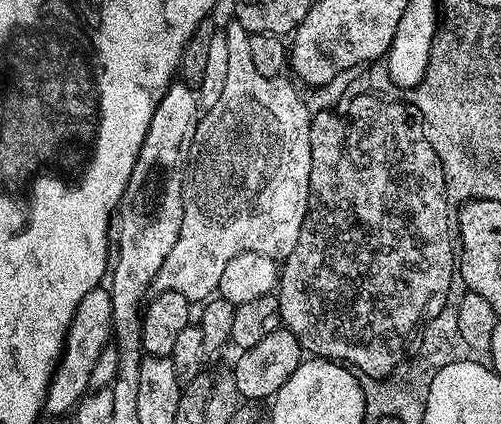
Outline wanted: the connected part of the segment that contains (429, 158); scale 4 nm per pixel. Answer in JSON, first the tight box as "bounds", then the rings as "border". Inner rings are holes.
{"bounds":[275,92,455,380],"border":[[[369,92],[356,93],[347,104],[347,112],[341,114],[331,110],[317,111],[312,115],[309,124],[311,134],[311,178],[308,180],[308,208],[304,215],[303,230],[299,234],[299,242],[295,242],[295,250],[284,257],[279,268],[279,283],[275,289],[275,297],[280,312],[280,323],[288,328],[299,342],[302,353],[313,358],[338,361],[358,373],[375,380],[384,380],[392,370],[406,359],[405,339],[418,331],[422,321],[428,321],[441,310],[449,300],[455,280],[455,252],[447,252],[447,266],[437,266],[443,262],[443,256],[435,254],[435,221],[433,208],[437,212],[451,212],[451,202],[446,194],[445,175],[442,163],[435,154],[434,147],[426,136],[425,123],[421,112],[411,102],[395,102]],[[413,148],[421,152],[421,156],[413,156]]]}

